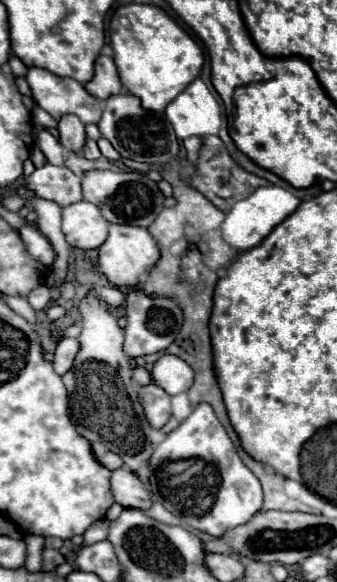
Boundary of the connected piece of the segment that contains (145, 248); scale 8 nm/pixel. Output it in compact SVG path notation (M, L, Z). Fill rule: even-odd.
M111 224L109 226L109 236L99 248L99 270L115 284L115 286L137 286L139 276L147 272L149 266L153 266L159 258L159 248L157 242L151 238L147 228L141 226L131 226L131 224Z

